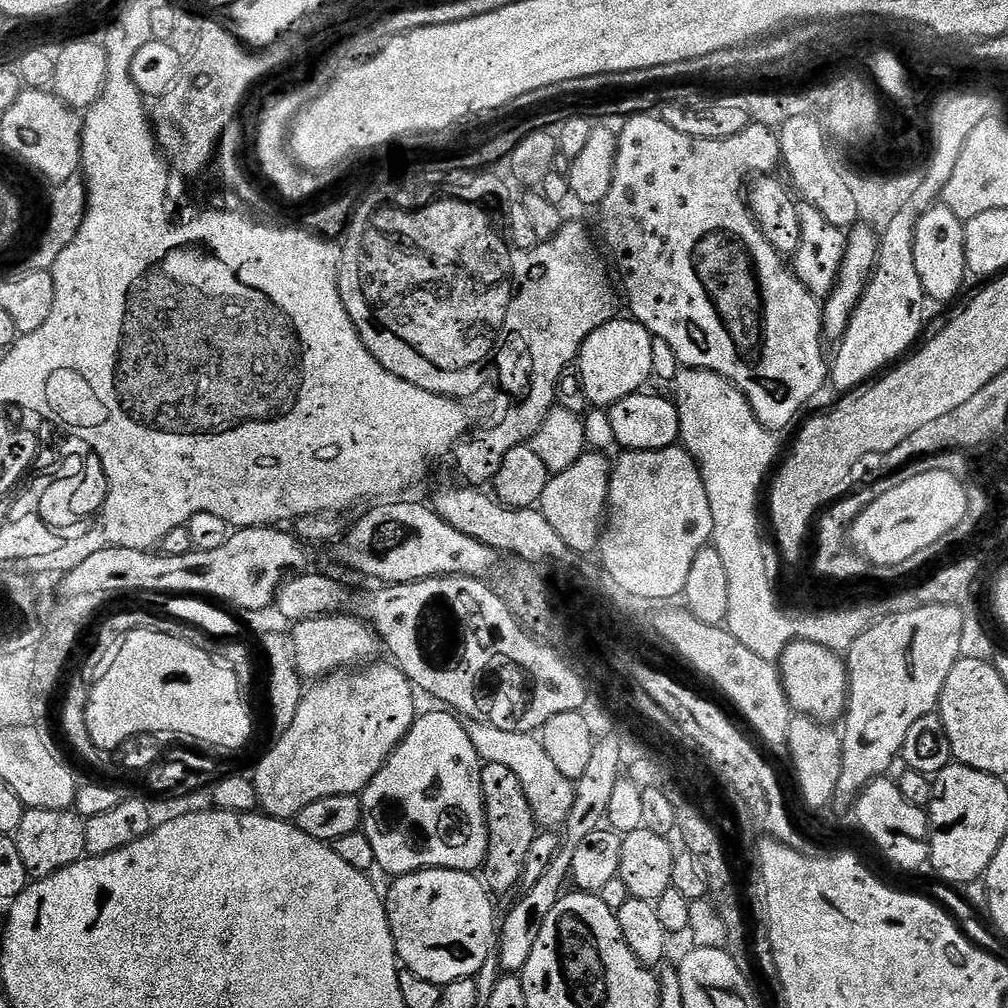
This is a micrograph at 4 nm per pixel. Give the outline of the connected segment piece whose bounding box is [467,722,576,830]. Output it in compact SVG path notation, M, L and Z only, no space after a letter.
M475 722L469 723L467 729L470 742L474 742L474 750L478 750L484 764L507 766L509 770L514 770L514 774L518 774L518 782L522 782L522 790L530 802L530 810L541 829L556 830L566 824L574 806L576 785L564 777L558 766L554 766L539 735L498 730L498 726Z

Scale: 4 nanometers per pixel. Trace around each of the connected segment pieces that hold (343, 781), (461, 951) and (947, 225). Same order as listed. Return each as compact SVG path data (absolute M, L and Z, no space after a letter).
M372 662L352 671L333 672L331 676L317 679L313 683L316 685L305 691L298 714L294 714L294 722L290 722L290 730L279 733L280 741L261 758L256 768L254 783L263 815L287 821L297 815L294 824L302 830L302 834L310 834L310 838L325 842L361 831L364 808L357 794L363 793L378 770L382 770L392 751L406 738L418 715L418 692L404 671L395 663L380 663Z
M423 868L420 872L395 877L391 883L388 892L386 888L386 903L390 930L396 943L396 955L401 965L411 975L437 986L479 977L482 966L493 959L498 944L498 916L496 920L496 908L491 900L493 897L485 881L470 872Z
M943 206L931 208L920 219L914 242L914 262L918 266L918 278L922 278L924 295L929 301L952 300L964 288L964 276L969 275L964 226L965 221L959 220L950 209Z

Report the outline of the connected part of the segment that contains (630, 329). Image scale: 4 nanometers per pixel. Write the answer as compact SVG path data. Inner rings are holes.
M617 318L598 326L590 338L580 347L578 367L581 372L581 386L589 405L605 410L622 402L622 398L641 391L644 384L654 376L656 355L652 349L654 337L636 320Z

